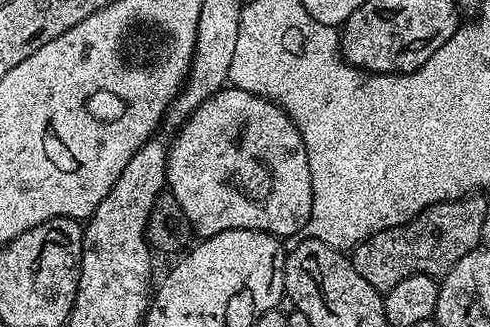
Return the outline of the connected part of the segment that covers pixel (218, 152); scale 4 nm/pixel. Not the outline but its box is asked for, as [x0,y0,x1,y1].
[166,87,312,239]

